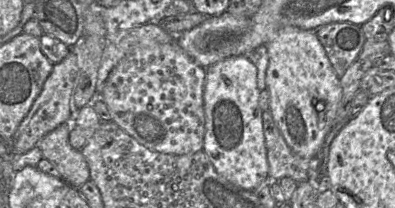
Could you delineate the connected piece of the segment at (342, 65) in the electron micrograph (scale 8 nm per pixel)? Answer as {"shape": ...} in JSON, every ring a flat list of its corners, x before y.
{"shape":[[333,22,316,30,337,76,341,78,358,58,366,37,360,25]]}

